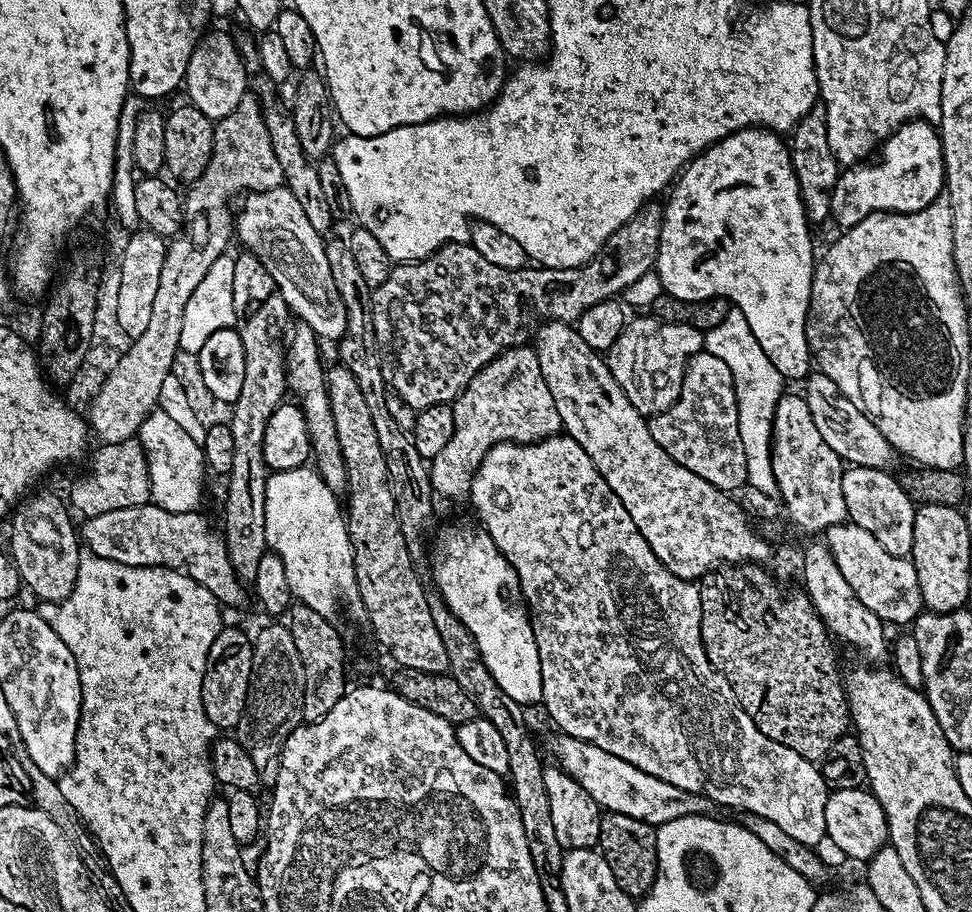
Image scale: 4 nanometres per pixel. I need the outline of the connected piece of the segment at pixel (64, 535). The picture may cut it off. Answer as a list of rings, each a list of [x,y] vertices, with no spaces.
[[[33,491],[24,497],[11,509],[10,521],[12,520],[12,548],[10,555],[16,564],[23,587],[28,588],[37,596],[37,601],[49,604],[59,604],[74,590],[78,578],[78,562],[82,555],[82,541],[78,535],[77,525],[72,525],[74,519],[69,505],[63,499],[60,500],[52,492]]]

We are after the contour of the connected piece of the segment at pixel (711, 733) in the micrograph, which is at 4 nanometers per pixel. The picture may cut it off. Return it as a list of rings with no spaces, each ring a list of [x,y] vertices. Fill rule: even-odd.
[[[557,434],[530,444],[508,441],[494,445],[472,476],[468,500],[481,520],[479,523],[518,574],[531,618],[531,629],[534,630],[534,642],[538,642],[538,662],[542,666],[542,708],[548,711],[549,718],[560,727],[557,729],[563,735],[602,746],[602,750],[622,758],[622,762],[630,762],[630,766],[638,766],[638,770],[646,770],[646,774],[654,774],[654,778],[662,778],[662,782],[670,782],[670,786],[702,794],[718,806],[729,804],[740,812],[753,812],[762,818],[770,818],[774,826],[786,830],[786,834],[799,844],[816,846],[825,839],[826,802],[830,789],[819,767],[813,761],[802,758],[802,754],[766,738],[750,714],[742,710],[730,682],[726,682],[724,675],[708,661],[700,637],[702,598],[699,583],[678,578],[662,566],[654,550],[650,550],[646,538],[642,538],[638,526],[634,526],[634,518],[630,518],[622,500],[610,489],[586,450],[582,450],[572,436]]]

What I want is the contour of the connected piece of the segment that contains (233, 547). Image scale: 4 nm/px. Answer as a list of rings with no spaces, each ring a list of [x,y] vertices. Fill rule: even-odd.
[[[241,251],[241,256],[234,259],[234,329],[242,340],[243,353],[245,354],[245,374],[241,393],[231,405],[232,421],[228,424],[228,432],[232,435],[232,465],[228,468],[228,489],[224,492],[224,528],[222,535],[224,545],[230,554],[230,566],[234,566],[237,577],[244,582],[252,582],[264,553],[269,551],[266,538],[266,486],[270,469],[266,466],[262,454],[262,438],[266,436],[266,422],[270,414],[285,399],[288,387],[288,375],[284,369],[284,354],[286,340],[280,336],[280,327],[284,319],[289,319],[288,307],[284,305],[282,294],[276,289],[274,278],[262,266],[262,262],[251,252]]]

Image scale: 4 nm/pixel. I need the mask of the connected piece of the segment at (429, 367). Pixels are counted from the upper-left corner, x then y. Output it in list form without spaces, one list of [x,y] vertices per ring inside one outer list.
[[[656,202],[645,203],[644,207],[636,209],[635,214],[630,216],[628,221],[622,224],[618,230],[614,230],[614,234],[610,234],[610,238],[604,242],[604,245],[598,249],[591,260],[581,264],[578,268],[525,266],[514,270],[506,270],[502,266],[494,266],[494,262],[486,262],[486,258],[482,258],[482,254],[478,254],[478,250],[474,250],[471,243],[468,242],[463,244],[443,244],[437,252],[431,252],[424,260],[397,263],[393,267],[392,273],[386,278],[386,282],[382,282],[377,288],[372,289],[372,321],[374,322],[374,334],[376,335],[378,350],[380,351],[380,365],[382,366],[385,385],[390,386],[391,391],[402,398],[402,402],[406,402],[411,408],[417,410],[429,408],[435,404],[452,404],[470,382],[470,378],[474,378],[474,374],[478,370],[482,370],[495,356],[501,356],[507,348],[515,348],[521,343],[520,300],[525,300],[538,315],[544,316],[540,318],[543,318],[545,321],[563,320],[565,322],[575,322],[580,319],[581,314],[586,310],[590,310],[590,306],[594,306],[603,300],[619,297],[630,286],[634,286],[634,282],[638,282],[638,278],[642,278],[648,272],[653,271],[656,267],[656,255],[658,254],[658,242],[662,234],[663,217],[664,209],[659,203],[657,205]]]

